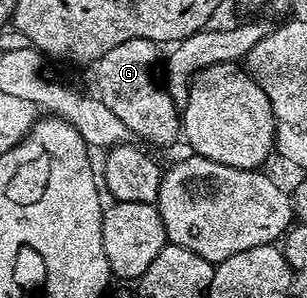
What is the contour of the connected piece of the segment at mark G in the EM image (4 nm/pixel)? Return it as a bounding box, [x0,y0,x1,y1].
[92,40,182,146]

